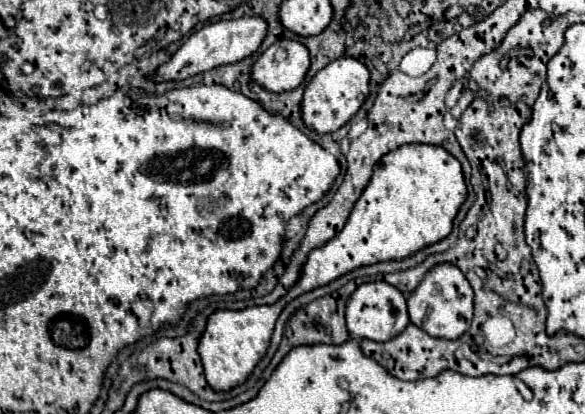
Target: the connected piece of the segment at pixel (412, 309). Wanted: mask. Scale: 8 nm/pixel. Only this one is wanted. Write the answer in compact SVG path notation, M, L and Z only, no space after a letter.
M450 262L436 264L428 270L424 280L418 284L418 288L408 296L410 322L434 338L446 338L436 334L436 326L442 324L442 312L448 312L448 310L456 312L460 306L464 306L464 310L470 310L470 316L472 316L472 300L474 300L474 292L466 276L462 274L462 270Z

